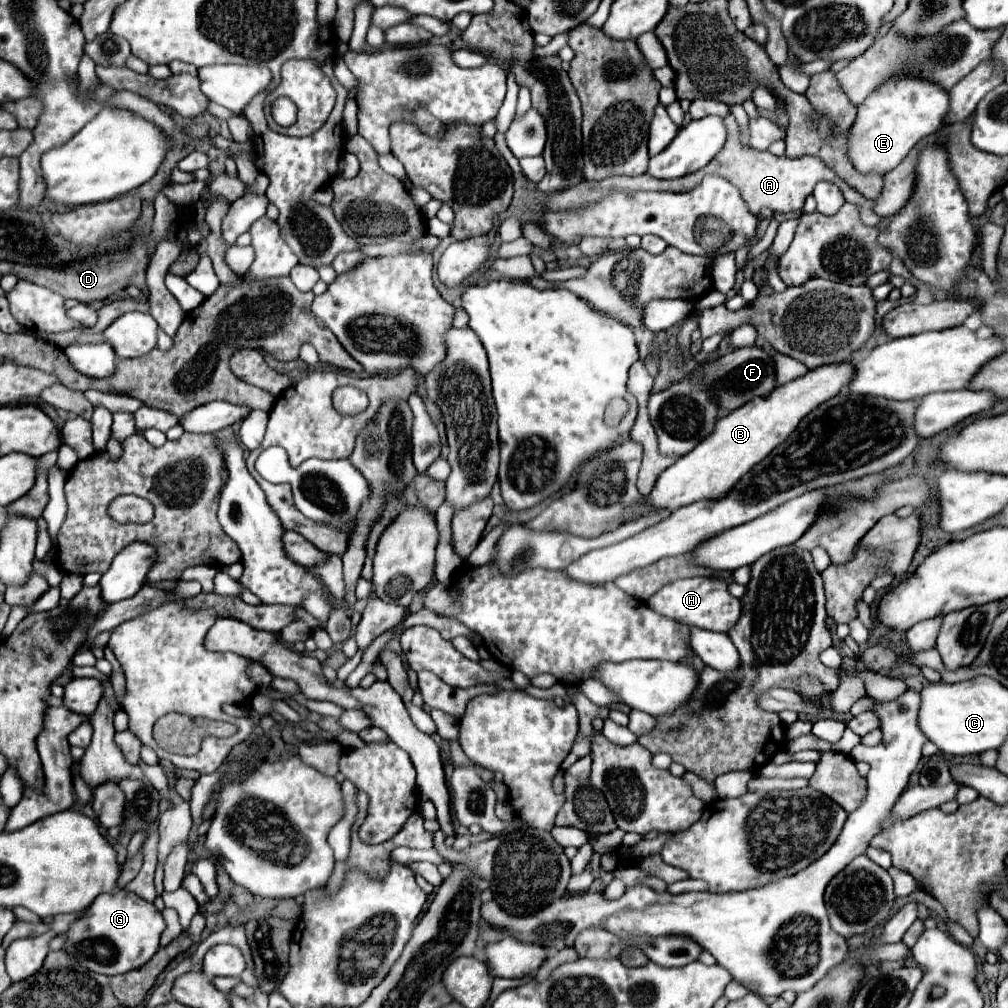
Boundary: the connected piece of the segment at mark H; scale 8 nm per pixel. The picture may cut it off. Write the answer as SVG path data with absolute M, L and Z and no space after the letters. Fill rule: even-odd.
M690 577L668 583L666 587L662 587L662 591L654 593L646 601L646 605L652 611L658 611L658 615L664 615L678 623L708 629L708 631L718 631L718 633L728 633L742 615L740 599L730 595L728 583L724 579L714 579L714 577Z

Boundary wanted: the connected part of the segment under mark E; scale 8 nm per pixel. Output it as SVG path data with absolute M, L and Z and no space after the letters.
M892 77L880 89L874 91L860 107L848 137L848 159L858 173L884 175L892 171L910 149L924 137L938 131L948 111L948 93L934 83Z

